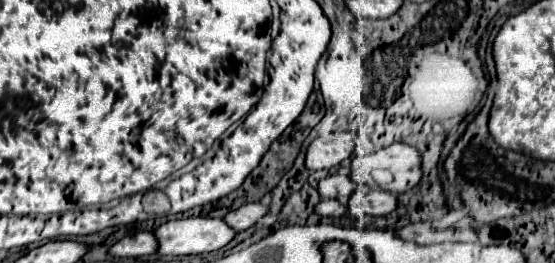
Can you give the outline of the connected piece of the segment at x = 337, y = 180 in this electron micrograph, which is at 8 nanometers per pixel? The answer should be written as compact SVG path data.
M330 175L324 177L318 183L318 193L320 197L328 197L328 199L338 199L338 201L348 201L348 197L356 191L356 185L352 185L352 179L346 175Z

